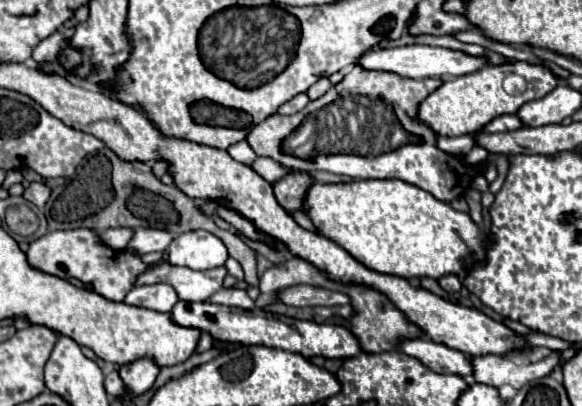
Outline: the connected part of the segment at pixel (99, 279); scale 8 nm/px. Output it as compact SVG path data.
M72 229L72 231L52 231L44 237L30 243L26 251L28 263L48 275L68 279L76 277L84 283L92 283L94 291L110 301L124 301L126 293L134 287L136 277L148 267L142 263L138 255L130 255L126 251L112 251L102 245L94 231L90 229Z

